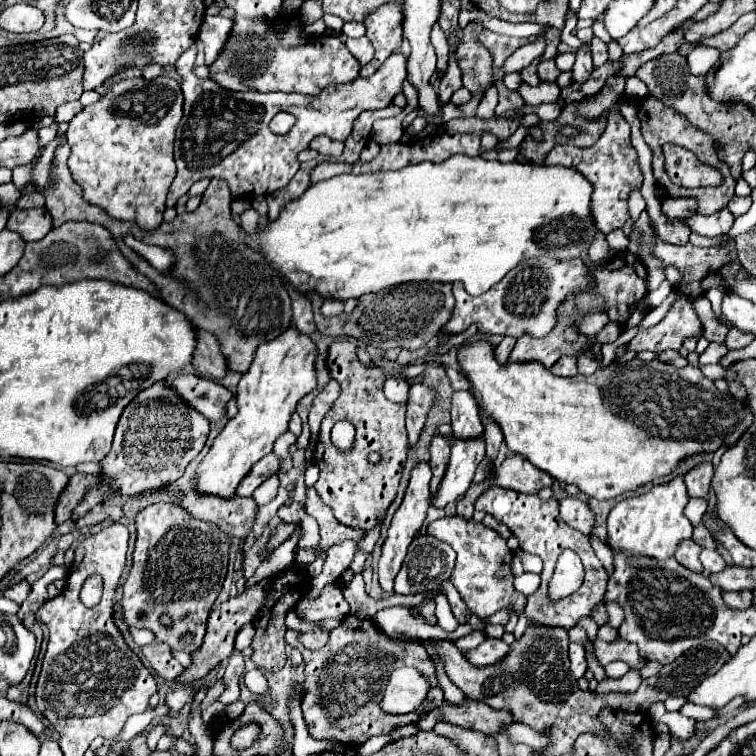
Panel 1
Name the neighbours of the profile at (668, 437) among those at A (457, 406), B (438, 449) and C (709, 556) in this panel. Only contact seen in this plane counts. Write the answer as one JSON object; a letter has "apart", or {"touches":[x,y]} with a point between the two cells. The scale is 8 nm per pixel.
{"A":{"touches":[476,399]},"B":"apart","C":"apart"}

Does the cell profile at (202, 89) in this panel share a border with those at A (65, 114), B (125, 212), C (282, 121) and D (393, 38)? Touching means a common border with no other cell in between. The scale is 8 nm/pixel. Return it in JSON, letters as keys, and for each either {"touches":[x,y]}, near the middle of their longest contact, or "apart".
{"A":"apart","B":{"touches":[173,143]},"C":{"touches":[284,132]},"D":{"touches":[380,65]}}

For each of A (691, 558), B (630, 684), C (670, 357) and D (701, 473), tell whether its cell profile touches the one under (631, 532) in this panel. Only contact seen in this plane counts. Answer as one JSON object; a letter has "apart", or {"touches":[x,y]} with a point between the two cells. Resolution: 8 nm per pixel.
{"A":{"touches":[680,544]},"B":"apart","C":"apart","D":{"touches":[685,487]}}

